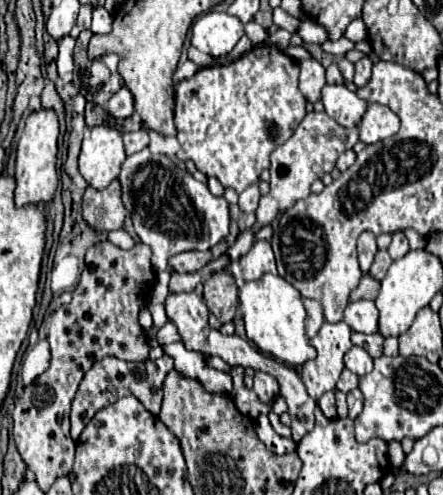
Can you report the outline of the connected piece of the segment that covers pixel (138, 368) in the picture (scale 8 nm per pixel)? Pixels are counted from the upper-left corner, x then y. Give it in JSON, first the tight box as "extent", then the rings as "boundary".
{"extent":[71,355,173,441],"boundary":[[[163,355],[161,359],[155,359],[155,361],[149,359],[149,361],[141,361],[141,363],[129,363],[129,361],[121,361],[115,357],[105,357],[105,359],[97,361],[85,373],[85,377],[79,385],[79,391],[73,399],[73,405],[71,405],[71,437],[77,441],[83,427],[93,419],[93,415],[99,409],[115,403],[117,399],[121,399],[125,395],[135,395],[145,405],[147,411],[157,415],[161,409],[161,397],[163,397],[161,385],[163,385],[165,375],[171,369],[173,369],[173,359],[169,355]]]}

